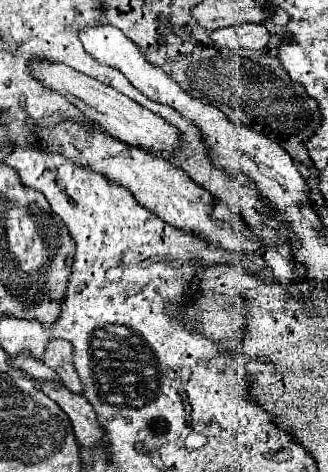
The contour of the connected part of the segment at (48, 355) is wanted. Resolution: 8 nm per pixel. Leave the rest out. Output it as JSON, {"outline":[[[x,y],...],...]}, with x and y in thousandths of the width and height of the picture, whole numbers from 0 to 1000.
{"outline":[[[155,722],[137,739],[131,765],[186,799],[186,811],[198,820],[210,820],[223,833],[253,833],[247,803],[235,799],[235,786],[223,778],[223,731],[210,722]]]}

